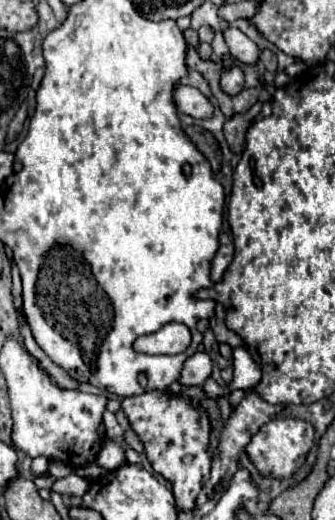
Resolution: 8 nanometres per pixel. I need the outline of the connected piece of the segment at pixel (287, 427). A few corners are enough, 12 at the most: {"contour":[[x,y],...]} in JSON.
{"contour":[[274,419],[248,455],[262,475],[288,479],[310,451],[314,427]]}

